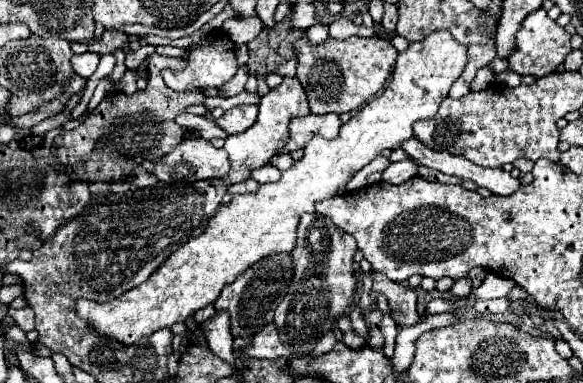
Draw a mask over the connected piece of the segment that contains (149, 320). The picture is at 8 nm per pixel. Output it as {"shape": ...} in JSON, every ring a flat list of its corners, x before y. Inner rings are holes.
{"shape":[[446,30,432,32,424,40,410,44,408,50,398,54,388,86,342,126,338,138,310,140,304,148,304,158,282,172,278,182,262,184,256,194,240,194,230,204,220,206,208,220,204,234,180,246,144,284,106,304,78,300,78,316,88,320,100,334,112,336,122,344,134,344,160,328,186,322,190,314,216,302,222,286,234,282,238,274,266,254,292,252,298,218,304,212,314,212,318,200,336,196,338,186,346,184,352,172,372,162,382,150,400,148,398,142,414,136,412,124,416,120,434,118,440,102,466,68,466,52,468,48]]}

